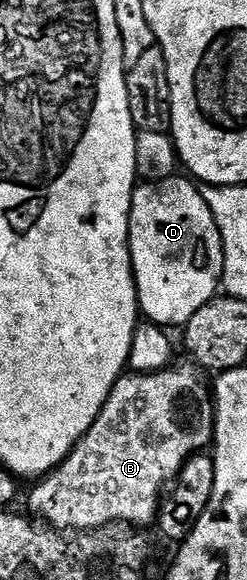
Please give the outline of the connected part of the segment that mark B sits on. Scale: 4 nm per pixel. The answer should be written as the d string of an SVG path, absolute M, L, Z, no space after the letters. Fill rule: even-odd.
M185 362L186 363L180 364L179 367L177 367L177 365L171 365L164 371L156 371L153 373L126 373L123 374L121 379L116 381L116 385L112 389L112 393L108 397L104 409L96 417L92 429L88 429L88 433L80 440L77 446L74 447L74 452L62 462L61 466L50 472L50 474L45 476L41 481L33 484L34 492L30 495L30 507L35 511L33 514L37 516L39 520L45 521L49 526L63 533L96 531L108 527L112 523L128 523L135 529L146 529L149 523L151 526L151 524L157 520L160 496L177 480L178 474L182 471L184 464L190 460L192 456L205 452L214 441L213 410L206 409L206 411L197 411L197 407L202 407L205 403L207 406L207 404L211 402L211 388L208 386L208 383L202 380L203 372L199 370L193 362Z

